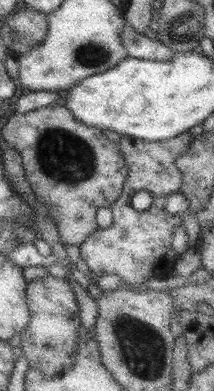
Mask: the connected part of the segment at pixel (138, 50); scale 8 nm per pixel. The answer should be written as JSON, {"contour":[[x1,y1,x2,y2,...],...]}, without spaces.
{"contour":[[123,21,121,42,127,51,127,57,147,60,168,60,175,56,175,51,160,41,150,39,138,33,131,25]]}

